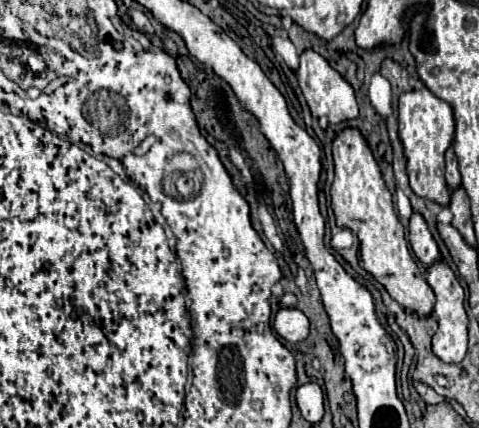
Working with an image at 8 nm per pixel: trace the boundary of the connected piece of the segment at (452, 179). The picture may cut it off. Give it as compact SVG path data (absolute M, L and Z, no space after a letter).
M451 147L447 149L445 157L447 157L445 181L447 181L447 187L449 187L451 191L455 191L455 189L461 185L461 175L459 175L459 167L457 167L457 157L455 157L455 153L453 153L453 149L451 149Z

